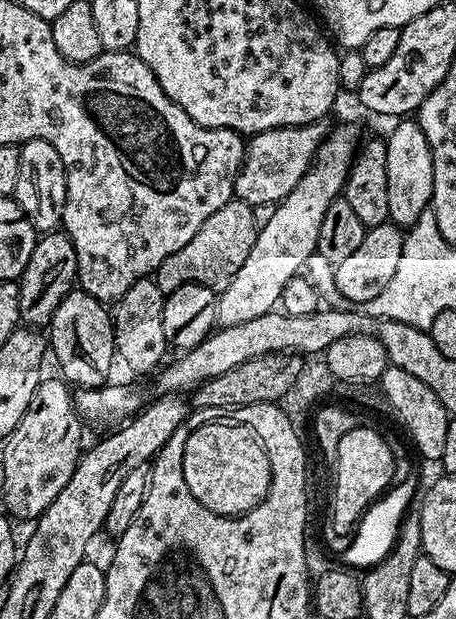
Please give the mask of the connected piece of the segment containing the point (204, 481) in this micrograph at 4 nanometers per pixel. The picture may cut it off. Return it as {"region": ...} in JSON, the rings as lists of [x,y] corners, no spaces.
{"region":[[[206,422],[193,427],[184,446],[184,482],[196,500],[216,515],[238,517],[266,498],[271,486],[271,464],[266,449],[245,423]]]}

